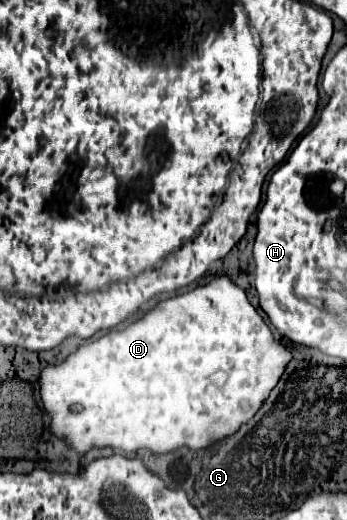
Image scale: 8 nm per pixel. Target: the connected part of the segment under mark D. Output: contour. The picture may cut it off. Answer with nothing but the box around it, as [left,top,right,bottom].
[39,277,291,453]

